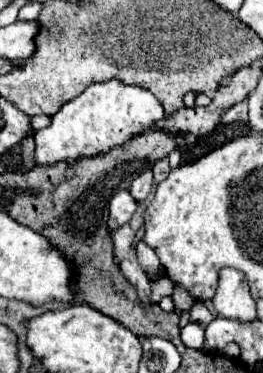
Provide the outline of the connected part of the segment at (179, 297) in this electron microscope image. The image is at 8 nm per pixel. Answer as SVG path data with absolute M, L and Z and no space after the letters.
M174 285L172 299L174 299L174 303L176 303L176 307L178 307L180 311L188 311L188 309L190 309L190 303L194 303L194 301L190 299L190 295L186 293L186 289L180 287L180 285Z

